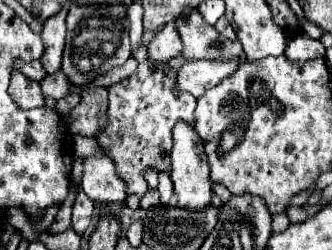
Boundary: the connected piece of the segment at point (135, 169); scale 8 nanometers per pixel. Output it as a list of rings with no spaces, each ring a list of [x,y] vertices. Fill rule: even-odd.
[[[143,62],[137,70],[111,86],[109,94],[109,110],[107,110],[107,128],[97,136],[99,144],[107,148],[109,158],[115,160],[119,174],[129,184],[127,192],[143,196],[147,192],[147,182],[141,172],[145,168],[167,170],[169,168],[169,152],[171,152],[171,130],[177,120],[185,120],[193,124],[195,98],[187,92],[175,92],[175,70],[165,62]]]

